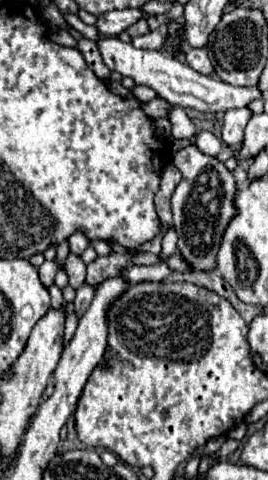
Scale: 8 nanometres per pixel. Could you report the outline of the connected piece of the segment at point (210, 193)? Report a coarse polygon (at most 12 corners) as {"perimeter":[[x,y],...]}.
{"perimeter":[[197,146],[175,152],[171,198],[181,258],[217,266],[237,216],[235,178]]}

